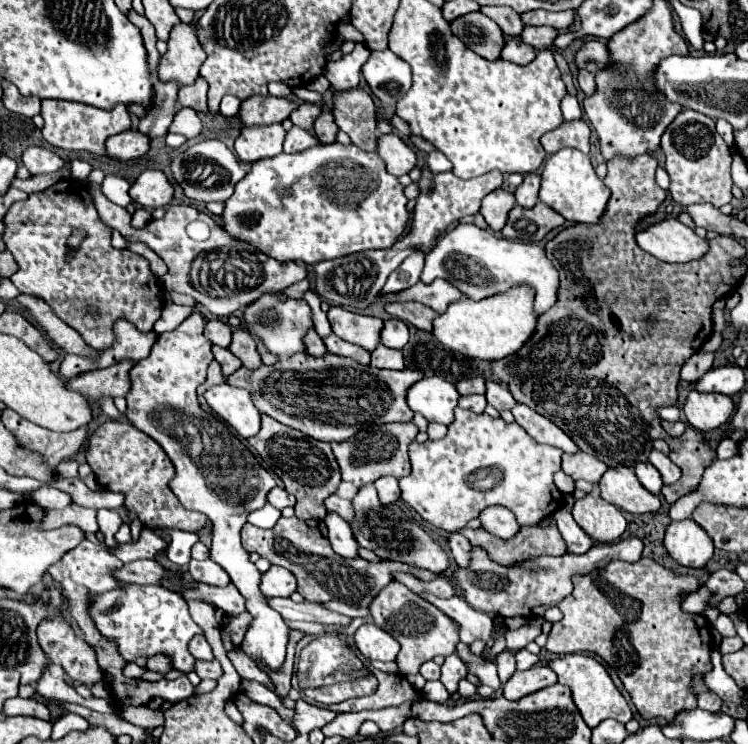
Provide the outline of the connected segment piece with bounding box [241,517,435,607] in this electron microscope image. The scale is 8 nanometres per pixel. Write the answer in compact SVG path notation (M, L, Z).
M281 517L277 525L271 529L259 529L251 523L245 523L241 537L243 537L243 547L249 553L259 553L273 565L289 569L299 581L299 593L311 603L327 603L337 599L353 607L369 607L375 595L393 581L391 577L393 571L409 571L421 577L423 581L435 579L435 575L429 571L409 569L405 563L397 563L397 561L369 563L361 557L343 559L333 551L333 547L329 545L329 539L323 537L323 529L319 525L301 521L297 517L289 517L289 519Z

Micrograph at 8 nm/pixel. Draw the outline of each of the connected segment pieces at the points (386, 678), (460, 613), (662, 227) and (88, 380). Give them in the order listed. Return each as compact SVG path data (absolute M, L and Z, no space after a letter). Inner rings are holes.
M364 660L363 663L377 678L377 691L369 697L349 699L349 701L330 705L328 709L337 713L359 712L363 709L385 709L391 705L401 705L417 695L417 691L411 687L411 683L403 675L385 673L373 668L367 660Z
M419 593L419 597L435 605L447 617L451 617L451 621L455 621L459 639L463 643L473 643L475 639L483 639L483 641L489 639L491 617L487 613L473 609L465 599L439 599L439 597L433 597L431 593Z
M665 219L651 225L637 233L637 243L643 251L665 263L689 263L709 251L707 239L697 237L697 233L679 219Z
M119 361L117 365L83 373L81 377L67 381L67 387L85 395L89 401L99 399L103 395L109 395L113 399L125 397L131 389L129 369L133 367L133 363L135 361Z

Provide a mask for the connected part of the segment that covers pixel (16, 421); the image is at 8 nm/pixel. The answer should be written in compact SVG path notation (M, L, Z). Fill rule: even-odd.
M5 409L1 421L21 441L23 447L43 453L45 461L51 467L57 467L59 461L73 457L87 437L87 427L81 427L71 433L55 433L35 423L29 423L27 419L13 413L13 409Z

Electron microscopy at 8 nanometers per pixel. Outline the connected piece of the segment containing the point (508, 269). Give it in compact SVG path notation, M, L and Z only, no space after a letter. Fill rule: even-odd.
M455 225L445 231L435 243L433 251L425 257L425 269L421 273L421 283L431 283L435 277L441 277L453 283L469 299L485 299L493 293L505 291L515 283L529 283L535 287L535 313L545 313L557 301L557 271L551 267L551 261L545 257L543 247L533 243L517 243L511 239L497 239L495 235L479 229L477 225Z

